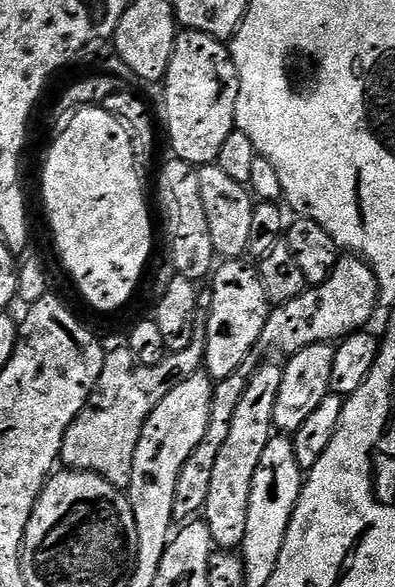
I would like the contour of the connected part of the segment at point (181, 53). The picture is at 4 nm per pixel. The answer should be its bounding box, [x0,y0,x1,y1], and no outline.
[164,29,240,167]

